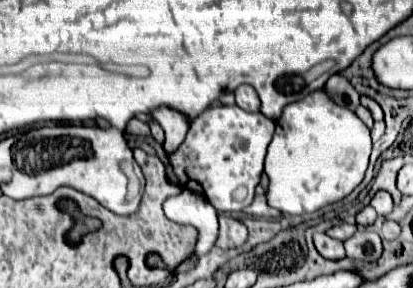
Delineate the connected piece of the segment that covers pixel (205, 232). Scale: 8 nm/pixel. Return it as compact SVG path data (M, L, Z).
M182 190L182 194L172 196L164 204L164 212L168 219L179 224L192 224L198 228L196 256L204 256L210 252L218 238L218 214L214 206L192 190Z

